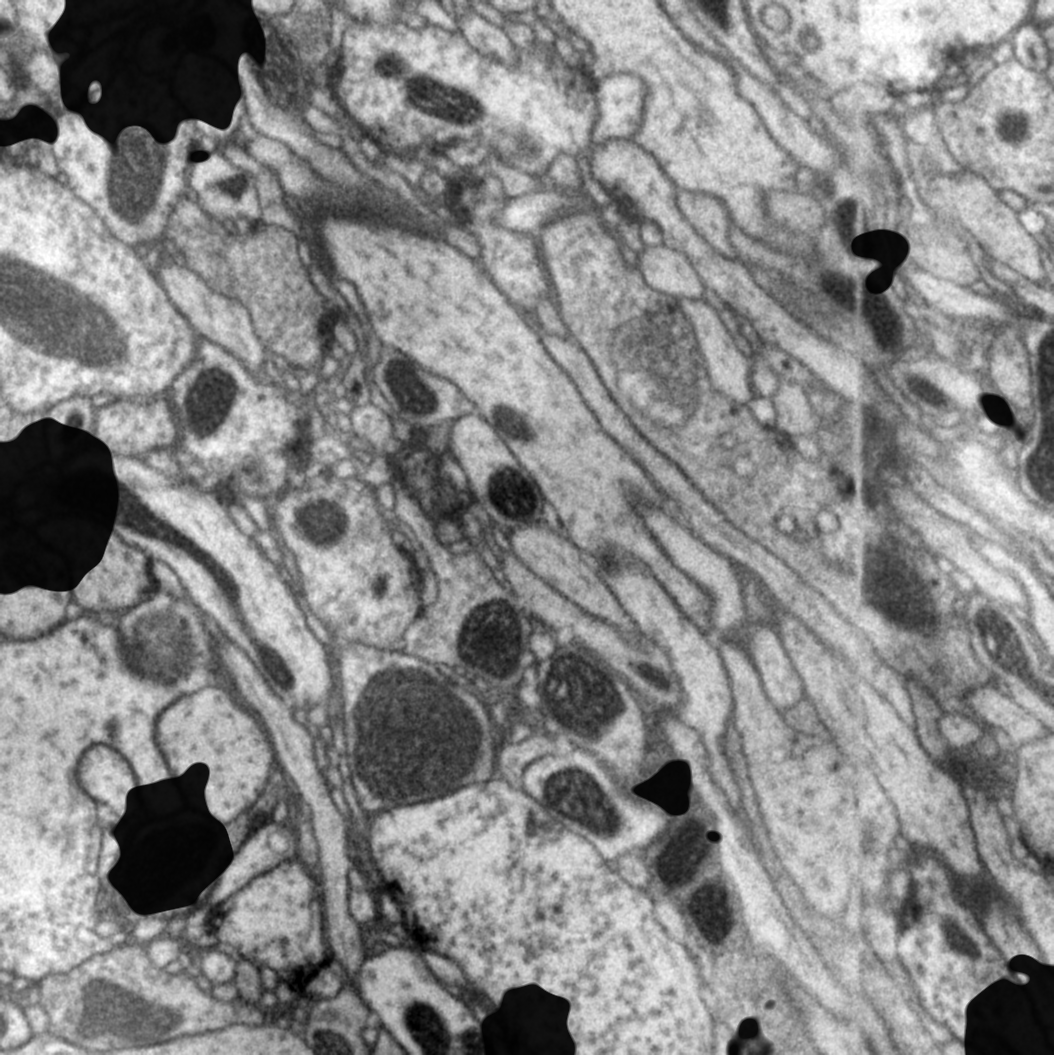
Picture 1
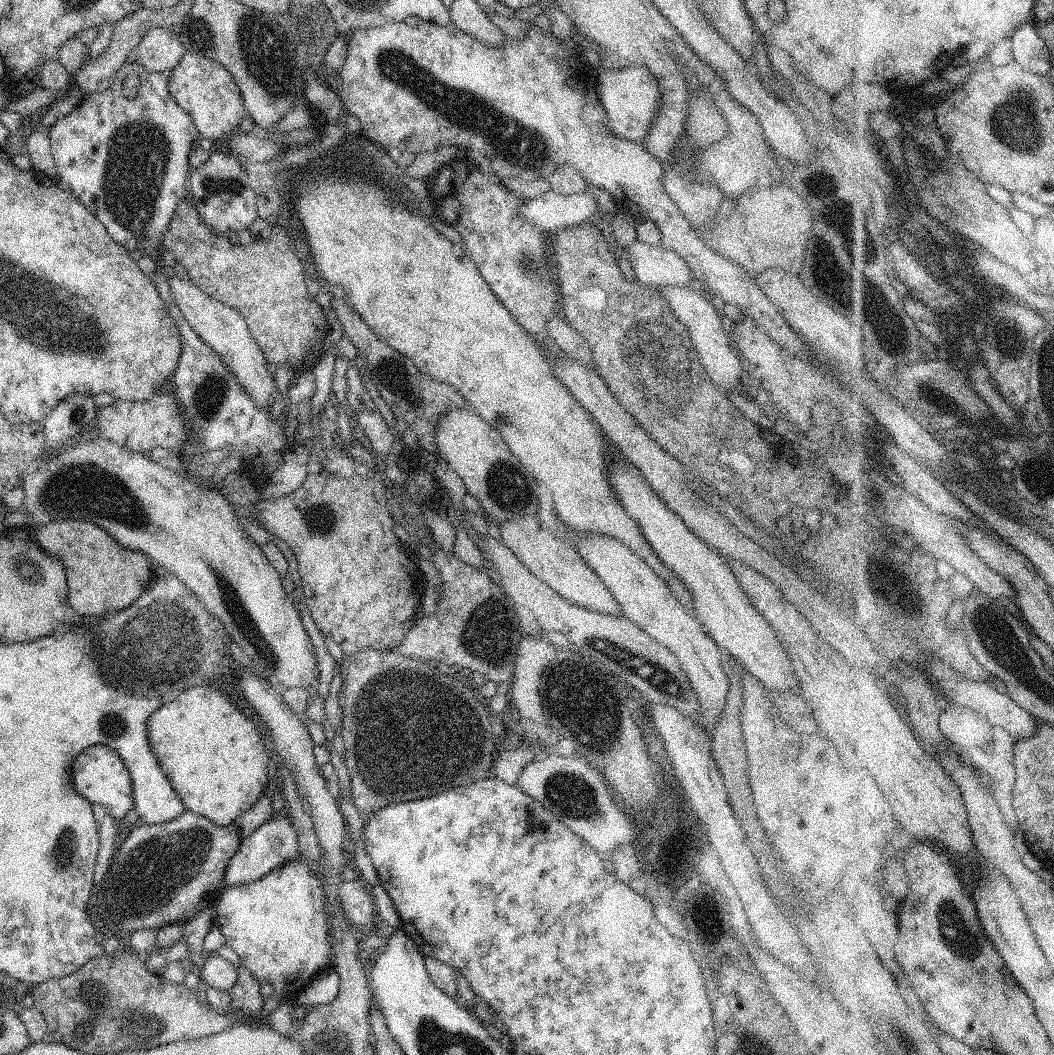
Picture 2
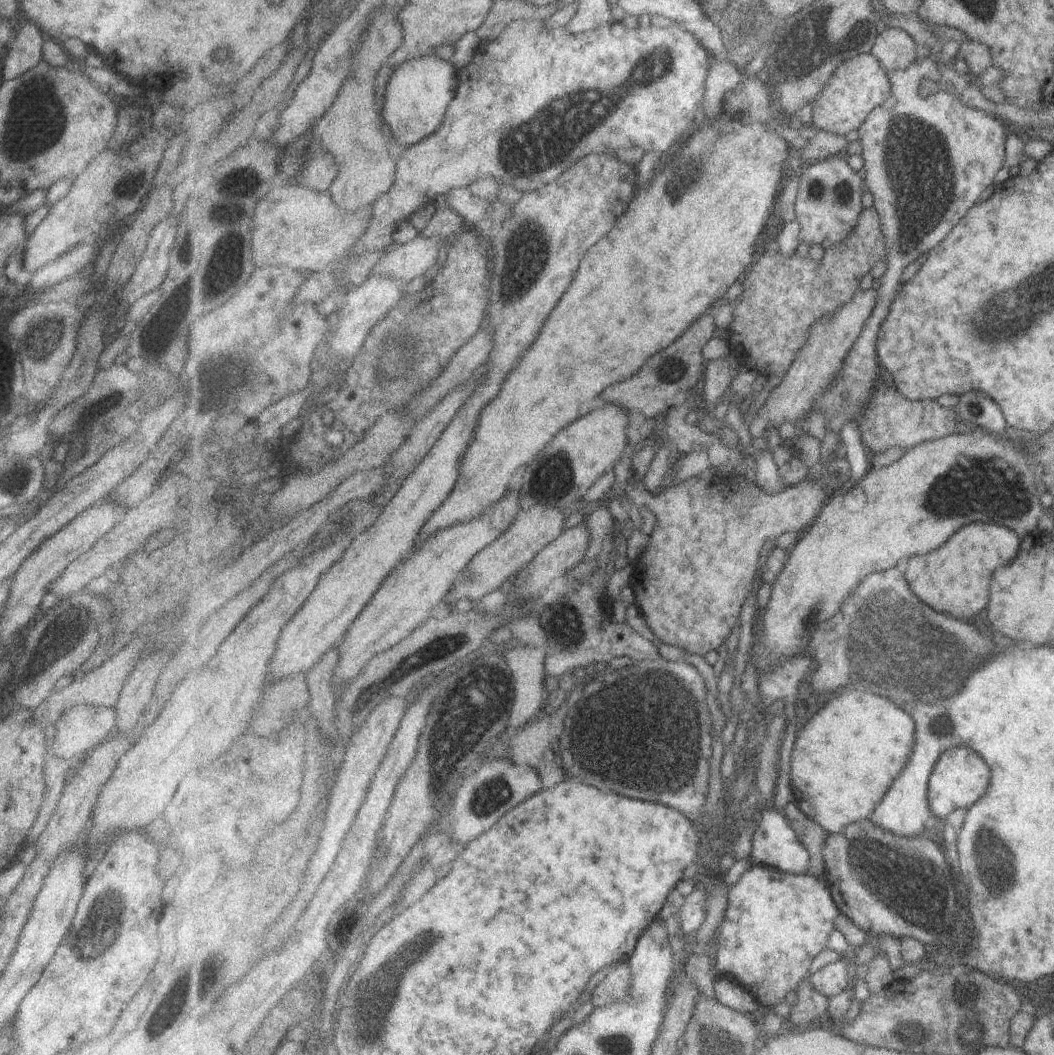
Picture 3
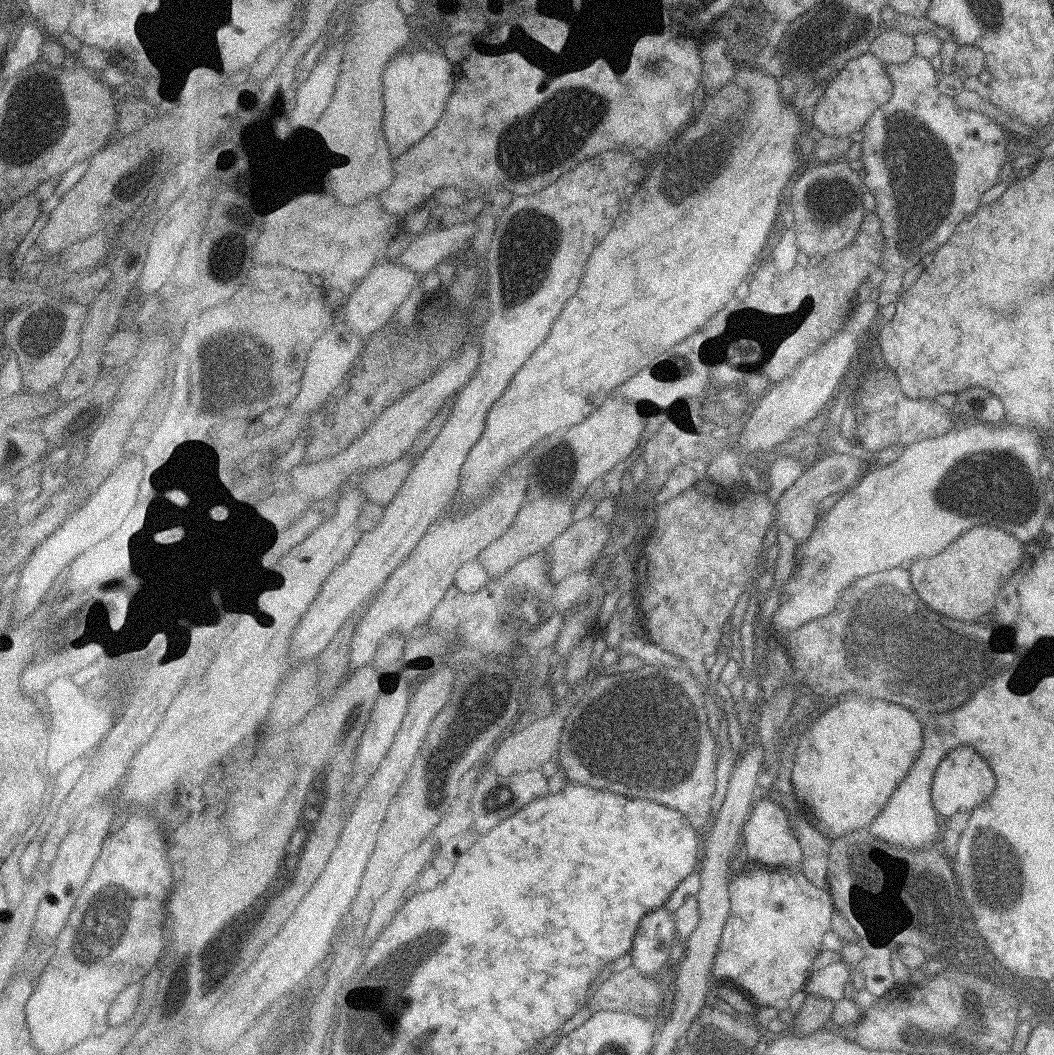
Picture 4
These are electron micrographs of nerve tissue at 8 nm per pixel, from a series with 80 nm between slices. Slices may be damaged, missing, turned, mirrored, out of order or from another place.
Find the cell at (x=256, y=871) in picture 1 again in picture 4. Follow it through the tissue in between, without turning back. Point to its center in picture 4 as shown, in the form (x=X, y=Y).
(x=767, y=835)

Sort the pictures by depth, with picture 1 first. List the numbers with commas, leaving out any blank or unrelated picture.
1, 2, 3, 4

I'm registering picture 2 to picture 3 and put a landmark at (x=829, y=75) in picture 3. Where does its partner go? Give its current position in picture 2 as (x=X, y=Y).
(x=224, y=75)

